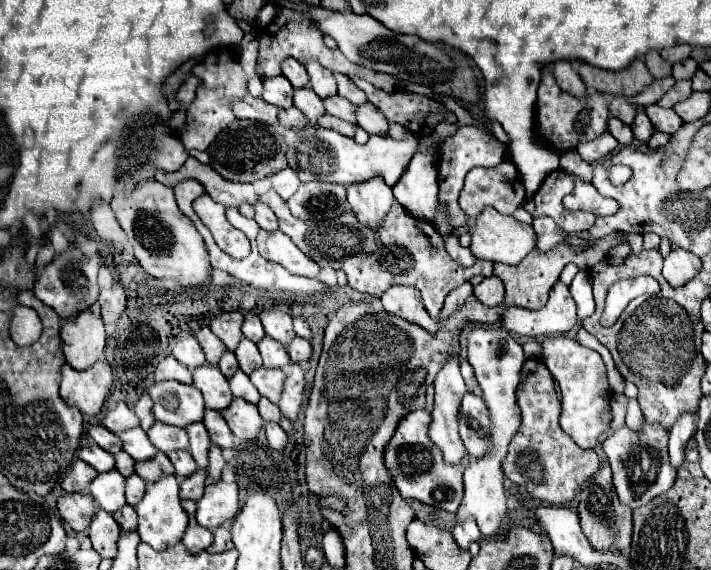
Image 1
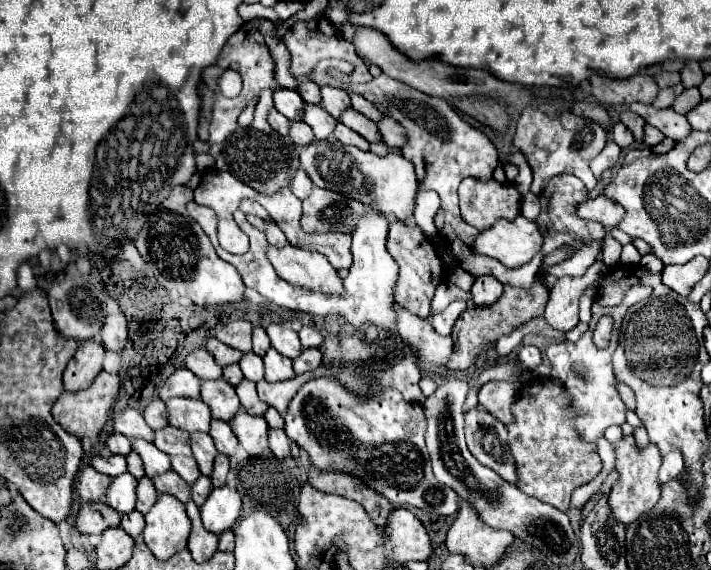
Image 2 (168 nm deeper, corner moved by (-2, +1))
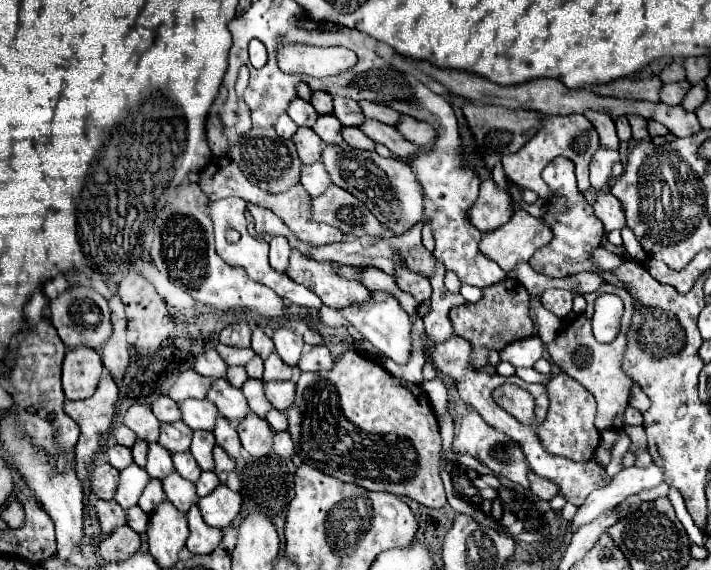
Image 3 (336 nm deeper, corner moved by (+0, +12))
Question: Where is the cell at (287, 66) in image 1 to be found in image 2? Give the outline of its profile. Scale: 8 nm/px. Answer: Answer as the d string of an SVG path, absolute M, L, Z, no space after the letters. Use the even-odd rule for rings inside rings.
M301 81L299 87L297 87L297 93L303 97L305 103L311 103L311 105L319 105L321 103L321 89L309 81Z

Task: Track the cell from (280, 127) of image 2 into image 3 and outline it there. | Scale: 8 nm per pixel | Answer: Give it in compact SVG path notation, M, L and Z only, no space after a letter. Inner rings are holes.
M281 114L281 116L279 116L279 122L277 122L275 126L279 128L277 134L279 134L281 138L291 138L291 136L295 134L295 130L297 130L297 124L295 124L287 114Z

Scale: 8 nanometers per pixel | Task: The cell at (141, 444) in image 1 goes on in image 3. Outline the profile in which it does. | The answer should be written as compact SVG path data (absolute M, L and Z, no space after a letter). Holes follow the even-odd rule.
M151 442L149 444L149 454L147 454L145 470L147 470L147 474L151 478L163 480L163 476L167 476L167 474L171 474L175 470L173 468L173 462L171 462L171 452L167 452L157 442Z

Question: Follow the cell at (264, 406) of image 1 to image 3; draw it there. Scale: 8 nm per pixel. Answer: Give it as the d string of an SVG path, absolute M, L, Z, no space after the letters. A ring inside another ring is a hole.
M275 408L267 414L267 422L269 422L269 426L271 426L275 432L287 430L287 418L285 418L285 414L279 412L279 410L275 410Z

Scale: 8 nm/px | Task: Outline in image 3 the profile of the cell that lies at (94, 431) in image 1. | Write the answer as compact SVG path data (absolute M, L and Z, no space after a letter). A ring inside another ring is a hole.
M119 426L119 428L115 428L115 440L117 440L117 444L131 448L131 446L135 444L137 436L135 436L135 432L131 432L127 426Z

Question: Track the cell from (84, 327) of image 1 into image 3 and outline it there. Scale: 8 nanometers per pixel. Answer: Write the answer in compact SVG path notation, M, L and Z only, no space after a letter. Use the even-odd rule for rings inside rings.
M87 346L69 348L63 360L63 392L69 400L89 398L103 372L99 352Z

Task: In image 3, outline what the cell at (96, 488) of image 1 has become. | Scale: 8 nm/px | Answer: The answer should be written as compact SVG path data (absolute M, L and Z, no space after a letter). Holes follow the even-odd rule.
M137 464L127 466L125 470L121 470L115 500L117 500L125 510L131 508L131 506L135 506L147 482L149 482L149 476L147 476L147 472L145 472L143 468L139 468Z

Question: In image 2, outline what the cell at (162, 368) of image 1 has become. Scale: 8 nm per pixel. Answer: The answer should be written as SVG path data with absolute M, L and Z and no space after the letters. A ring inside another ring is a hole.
M179 367L175 373L165 381L161 387L159 397L163 401L171 397L189 397L189 399L199 399L201 397L201 379L197 379L189 369Z

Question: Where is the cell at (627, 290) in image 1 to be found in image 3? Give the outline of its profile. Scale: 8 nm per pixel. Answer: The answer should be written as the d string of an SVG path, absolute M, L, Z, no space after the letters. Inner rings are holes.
M603 284L597 292L593 294L585 294L587 300L587 310L585 316L581 315L559 332L559 336L547 344L547 350L551 354L551 360L573 380L577 380L579 384L583 384L597 400L597 418L595 418L595 428L599 432L603 430L621 430L623 428L623 410L629 406L629 388L631 388L631 378L625 376L625 372L621 370L621 360L623 360L623 350L627 346L625 340L625 332L631 324L631 312L633 312L633 300L629 296L627 290L611 286L611 284ZM601 294L617 294L623 302L625 302L625 312L623 312L623 322L621 322L621 332L619 336L609 342L609 344L599 344L593 338L591 332L591 314L593 314L593 300Z

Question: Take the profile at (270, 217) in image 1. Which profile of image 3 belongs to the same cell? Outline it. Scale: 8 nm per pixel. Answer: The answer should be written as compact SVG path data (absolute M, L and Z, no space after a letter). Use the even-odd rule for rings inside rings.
M271 236L271 252L269 252L269 262L271 266L277 270L277 272L285 272L287 268L287 262L289 262L289 252L291 252L291 246L287 242L285 236Z

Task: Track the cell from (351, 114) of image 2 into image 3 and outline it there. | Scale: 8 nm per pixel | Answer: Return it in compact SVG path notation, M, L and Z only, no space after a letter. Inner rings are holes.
M365 118L363 124L359 126L359 130L363 130L373 142L385 144L397 158L409 158L409 156L415 156L415 154L419 152L419 146L407 142L407 140L395 130L395 126L383 124L383 122L379 122L379 120Z

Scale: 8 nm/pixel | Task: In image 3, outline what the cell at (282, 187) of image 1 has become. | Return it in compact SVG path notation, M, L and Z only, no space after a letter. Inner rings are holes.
M313 162L301 168L301 184L303 188L309 192L309 196L319 196L321 192L327 190L327 186L331 184L327 170L323 168L323 164Z

